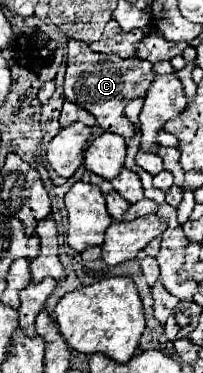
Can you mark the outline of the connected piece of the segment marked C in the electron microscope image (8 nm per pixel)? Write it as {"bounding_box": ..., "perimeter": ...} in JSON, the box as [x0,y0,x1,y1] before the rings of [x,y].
{"bounding_box":[65,41,155,141],"perimeter":[[[69,41],[69,59],[67,59],[67,73],[65,73],[65,97],[87,109],[95,115],[97,125],[105,131],[121,135],[125,141],[135,135],[135,125],[125,117],[123,109],[125,105],[135,97],[145,97],[151,81],[155,79],[155,73],[151,69],[151,63],[139,59],[139,57],[107,57],[105,53],[95,53],[89,49],[87,43]]]}

